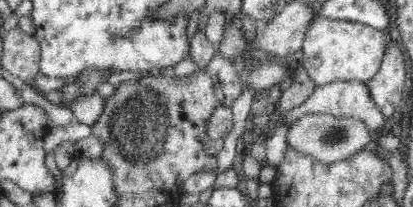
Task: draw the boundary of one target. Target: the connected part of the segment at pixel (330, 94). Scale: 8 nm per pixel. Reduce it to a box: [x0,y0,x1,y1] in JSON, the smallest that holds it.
[279,80,389,132]

